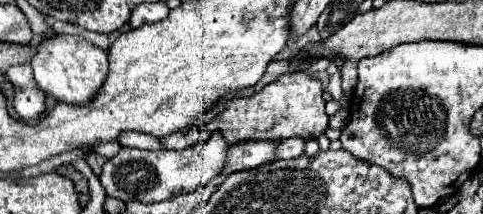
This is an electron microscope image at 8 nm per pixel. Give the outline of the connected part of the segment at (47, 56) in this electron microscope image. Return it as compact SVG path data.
M65 33L47 35L37 45L37 51L31 59L31 67L37 85L45 93L49 93L57 101L77 103L77 105L85 105L97 95L97 89L101 89L109 71L107 53L101 47L79 35L65 35Z

